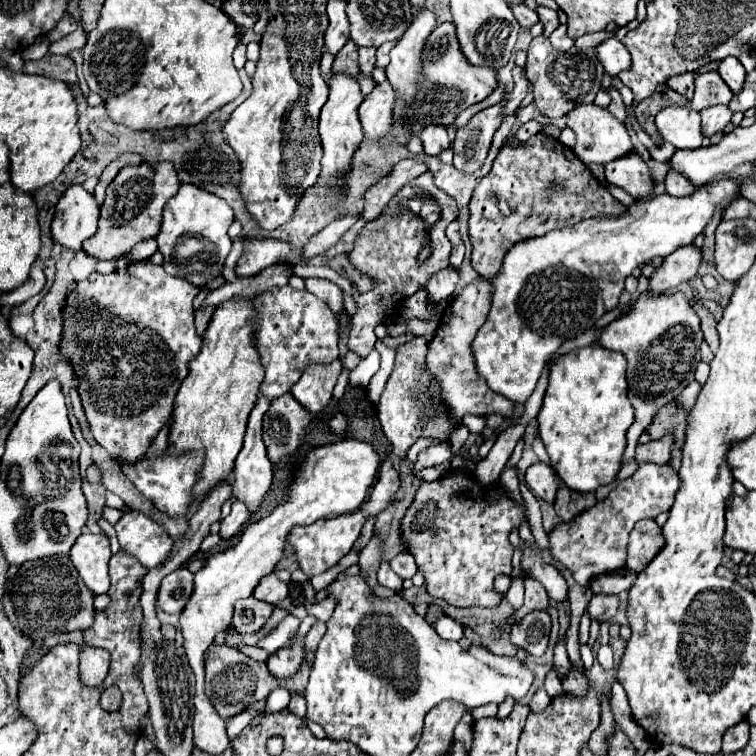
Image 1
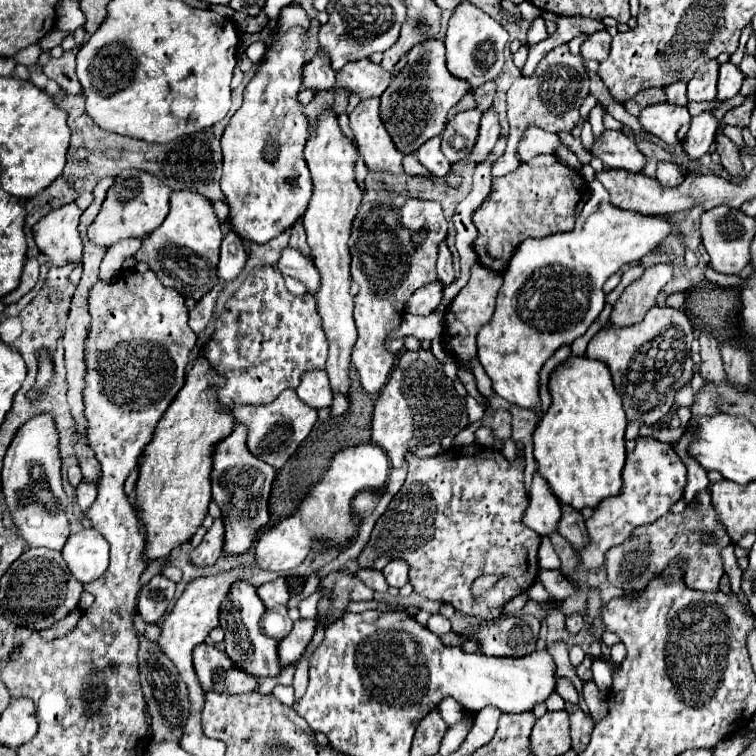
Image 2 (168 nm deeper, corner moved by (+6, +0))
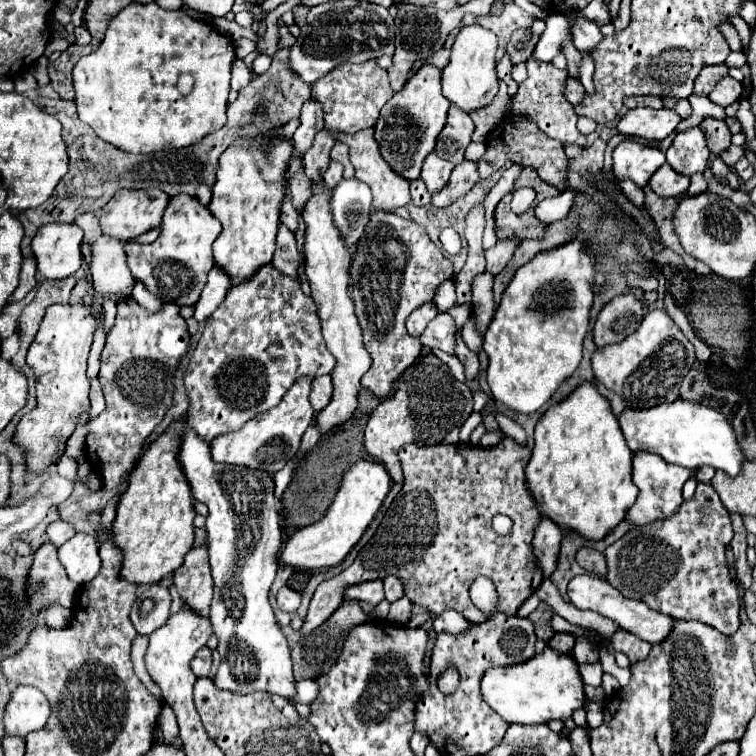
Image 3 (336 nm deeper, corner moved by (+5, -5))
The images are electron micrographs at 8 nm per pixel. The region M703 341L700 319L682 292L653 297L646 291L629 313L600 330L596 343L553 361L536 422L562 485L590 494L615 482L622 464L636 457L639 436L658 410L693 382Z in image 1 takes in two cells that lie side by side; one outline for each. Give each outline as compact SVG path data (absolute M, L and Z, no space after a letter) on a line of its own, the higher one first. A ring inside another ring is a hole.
M675 290L654 297L646 291L629 313L600 330L596 344L623 354L627 362L628 398L633 405L635 420L627 432L623 464L636 457L639 436L653 422L658 410L676 400L683 389L693 382L701 361L699 352L703 341L697 313L682 292Z
M593 343L558 356L550 366L549 381L543 405L536 417L537 435L551 459L553 470L562 485L578 494L595 493L597 488L615 482L622 468L627 447L627 432L634 424L635 413L628 398L627 362L623 354Z

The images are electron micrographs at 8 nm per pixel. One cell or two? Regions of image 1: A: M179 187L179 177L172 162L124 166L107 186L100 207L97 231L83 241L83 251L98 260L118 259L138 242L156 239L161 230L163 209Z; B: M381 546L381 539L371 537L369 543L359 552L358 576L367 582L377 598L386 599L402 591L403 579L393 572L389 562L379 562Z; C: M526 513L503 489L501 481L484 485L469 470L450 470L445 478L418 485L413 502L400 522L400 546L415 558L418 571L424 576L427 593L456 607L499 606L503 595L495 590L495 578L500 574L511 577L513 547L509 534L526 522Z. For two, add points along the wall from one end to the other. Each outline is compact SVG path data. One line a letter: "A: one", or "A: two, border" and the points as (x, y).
A: one
B: two, border (380, 562), (376, 570), (376, 579), (380, 584), (396, 592)
C: one

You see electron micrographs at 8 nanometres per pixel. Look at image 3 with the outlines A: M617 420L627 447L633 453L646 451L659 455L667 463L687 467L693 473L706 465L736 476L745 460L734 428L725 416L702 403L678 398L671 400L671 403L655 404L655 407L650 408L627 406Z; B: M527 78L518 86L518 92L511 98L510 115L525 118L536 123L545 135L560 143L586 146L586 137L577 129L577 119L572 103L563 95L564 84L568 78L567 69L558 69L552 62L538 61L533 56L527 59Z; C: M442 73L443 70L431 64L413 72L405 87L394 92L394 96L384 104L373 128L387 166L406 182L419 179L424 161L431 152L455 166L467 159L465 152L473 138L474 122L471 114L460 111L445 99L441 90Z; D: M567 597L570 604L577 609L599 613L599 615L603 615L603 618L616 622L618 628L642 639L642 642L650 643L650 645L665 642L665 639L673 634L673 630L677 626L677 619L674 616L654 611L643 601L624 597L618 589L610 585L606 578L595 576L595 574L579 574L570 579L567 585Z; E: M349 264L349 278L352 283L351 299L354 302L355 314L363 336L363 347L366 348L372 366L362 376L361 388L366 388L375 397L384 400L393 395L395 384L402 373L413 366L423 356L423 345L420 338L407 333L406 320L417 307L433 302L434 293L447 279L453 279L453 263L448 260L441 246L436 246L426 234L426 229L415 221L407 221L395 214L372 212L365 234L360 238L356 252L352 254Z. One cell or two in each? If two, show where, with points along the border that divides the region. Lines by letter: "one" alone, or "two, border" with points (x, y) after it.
A: one
B: one
C: two, border (450, 104), (447, 108), (445, 122), (435, 138), (433, 151)
D: one
E: one

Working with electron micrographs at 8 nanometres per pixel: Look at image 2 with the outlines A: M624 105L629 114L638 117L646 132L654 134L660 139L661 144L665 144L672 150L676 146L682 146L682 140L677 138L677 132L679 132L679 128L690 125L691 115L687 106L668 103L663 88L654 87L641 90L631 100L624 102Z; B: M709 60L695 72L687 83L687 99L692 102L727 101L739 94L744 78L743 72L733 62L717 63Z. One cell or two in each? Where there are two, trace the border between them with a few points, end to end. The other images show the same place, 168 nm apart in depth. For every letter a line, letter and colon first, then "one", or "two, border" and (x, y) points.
A: two, border (666, 102), (652, 103), (645, 107), (638, 116)
B: two, border (719, 64), (716, 85), (717, 98)

